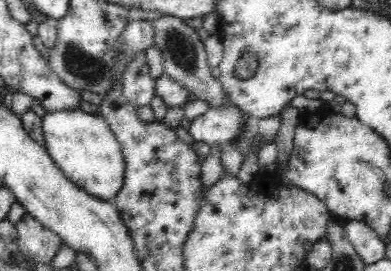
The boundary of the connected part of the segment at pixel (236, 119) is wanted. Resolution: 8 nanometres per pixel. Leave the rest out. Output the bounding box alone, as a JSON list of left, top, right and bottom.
[188,107,248,147]

